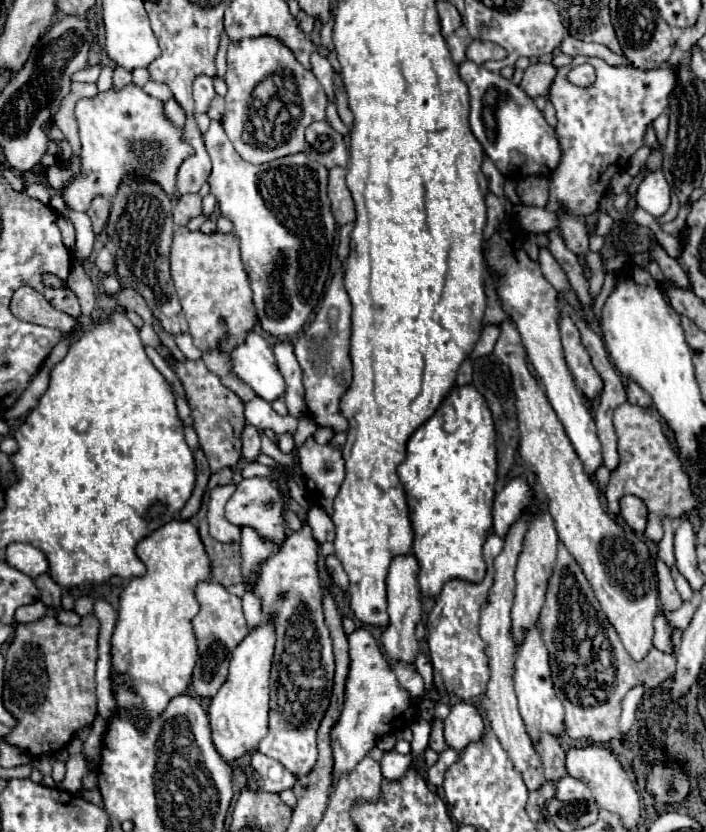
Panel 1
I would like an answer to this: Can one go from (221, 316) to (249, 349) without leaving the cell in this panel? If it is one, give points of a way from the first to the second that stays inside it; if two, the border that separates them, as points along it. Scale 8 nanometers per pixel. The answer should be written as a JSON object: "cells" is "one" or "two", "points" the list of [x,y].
{"cells":"two","points":[[255,329],[248,332],[244,341],[236,344],[228,352],[228,356],[231,373],[244,382],[244,384],[250,386],[257,395]]}

